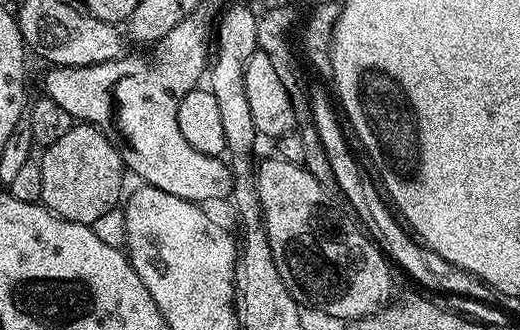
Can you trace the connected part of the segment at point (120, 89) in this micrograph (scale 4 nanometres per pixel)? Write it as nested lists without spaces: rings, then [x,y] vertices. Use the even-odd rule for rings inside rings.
[[[191,16],[185,18],[180,24],[176,24],[176,28],[172,28],[172,32],[168,32],[168,36],[164,36],[159,42],[153,43],[152,49],[154,50],[150,54],[150,58],[129,58],[129,56],[123,56],[121,58],[113,58],[107,62],[101,62],[95,66],[60,66],[57,68],[47,69],[46,79],[43,80],[42,86],[44,89],[45,97],[56,100],[56,104],[60,104],[60,108],[64,108],[64,112],[68,112],[71,119],[77,120],[82,124],[89,124],[91,126],[98,127],[99,130],[107,132],[112,131],[113,137],[116,139],[116,145],[119,150],[122,151],[122,160],[127,171],[130,170],[136,177],[142,178],[141,180],[147,186],[155,186],[160,188],[160,192],[168,192],[172,196],[180,196],[184,200],[189,202],[196,202],[199,204],[207,204],[206,202],[218,202],[221,198],[224,200],[231,197],[231,190],[233,188],[233,176],[229,165],[221,157],[213,158],[208,156],[204,152],[196,152],[196,148],[192,148],[192,144],[188,144],[188,140],[184,140],[184,135],[180,132],[180,124],[176,124],[176,112],[178,111],[178,105],[180,100],[188,91],[195,89],[199,85],[198,82],[203,81],[204,75],[208,70],[208,59],[212,54],[211,38],[212,30],[206,27],[206,22],[199,16]]]

